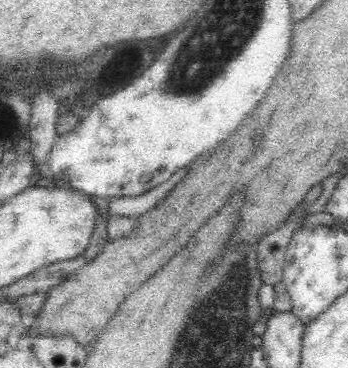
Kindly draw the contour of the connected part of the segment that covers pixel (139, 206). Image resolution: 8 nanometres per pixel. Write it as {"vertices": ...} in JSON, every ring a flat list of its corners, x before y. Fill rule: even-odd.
{"vertices":[[185,165,180,171,172,173,166,181,163,181,160,185,156,185,156,187,152,187,152,189,146,191,146,193,109,199,107,216,111,213,112,216,132,215,139,217,139,215,149,212,151,209,154,209,160,201,164,201,164,199,168,197,168,193,180,183,182,177,188,175,188,169,190,169,190,167]]}

